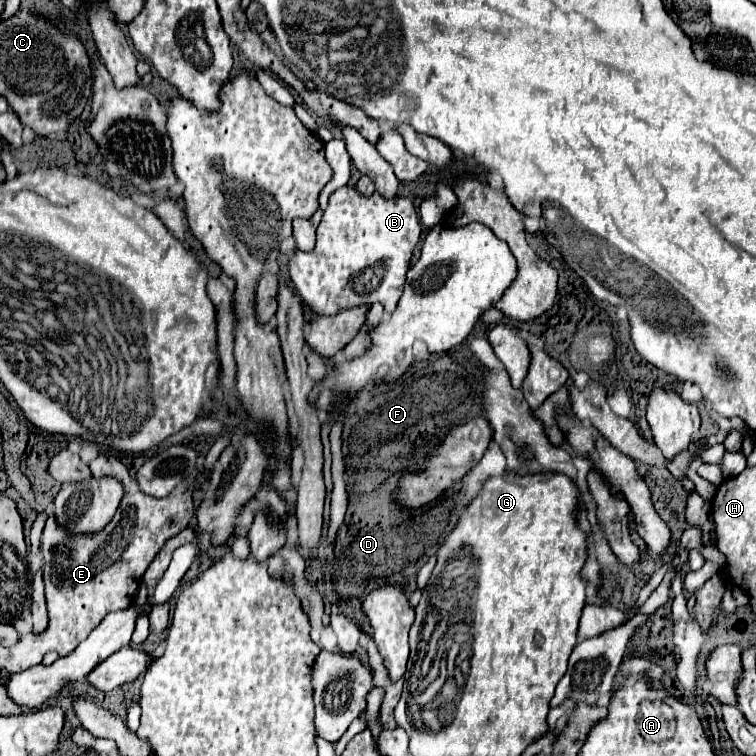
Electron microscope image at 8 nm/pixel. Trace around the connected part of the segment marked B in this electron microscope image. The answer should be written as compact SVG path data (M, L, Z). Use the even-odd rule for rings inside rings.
M342 187L330 195L328 207L322 215L322 221L316 231L316 247L310 253L296 251L290 257L290 279L294 283L296 295L310 307L314 315L336 315L342 309L360 307L368 303L380 301L386 309L386 313L392 313L402 297L406 273L410 269L410 261L414 255L414 247L420 241L422 225L416 215L416 209L410 199L398 197L398 199L384 199L380 193L374 193L370 197L364 197L360 193L354 193L352 187ZM376 267L384 267L382 281L376 289Z

